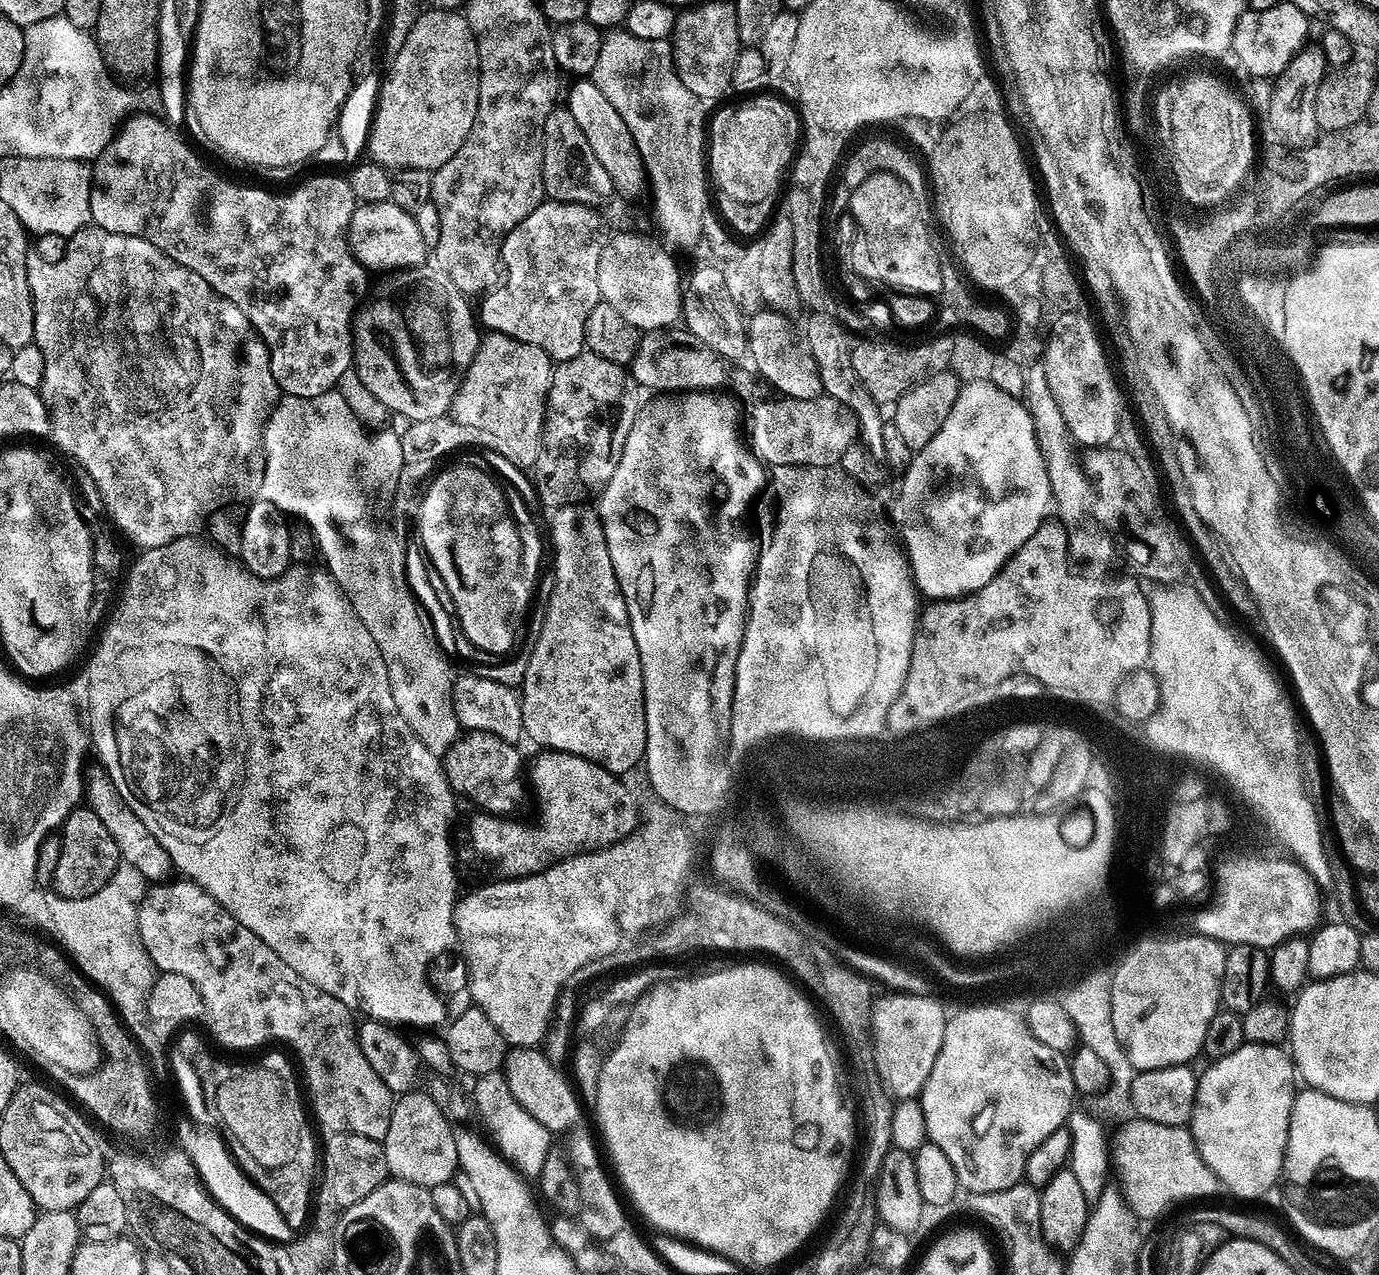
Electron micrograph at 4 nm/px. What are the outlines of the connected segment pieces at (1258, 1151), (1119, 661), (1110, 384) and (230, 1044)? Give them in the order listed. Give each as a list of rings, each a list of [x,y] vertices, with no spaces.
[[[1245,1042],[1234,1054],[1211,1061],[1205,1072],[1199,1073],[1190,1131],[1202,1162],[1218,1174],[1221,1185],[1240,1200],[1256,1200],[1272,1187],[1277,1187],[1284,1170],[1284,1151],[1288,1141],[1288,1127],[1292,1103],[1298,1091],[1298,1073],[1291,1055],[1280,1044],[1249,1044]]]
[[[1049,518],[1022,542],[1022,546],[1013,554],[1008,561],[982,586],[982,590],[971,592],[969,596],[962,596],[955,600],[933,600],[927,606],[928,609],[919,613],[916,621],[916,633],[912,643],[913,659],[912,674],[908,679],[908,692],[896,700],[896,705],[890,706],[890,712],[886,716],[891,720],[892,731],[896,733],[910,732],[911,728],[920,728],[923,724],[932,723],[940,716],[951,716],[952,713],[960,712],[961,709],[968,708],[972,700],[976,700],[976,688],[980,684],[996,684],[1001,676],[1006,676],[1009,672],[1018,670],[1019,672],[1030,672],[1044,680],[1044,683],[1052,684],[1053,687],[1061,688],[1061,696],[1069,696],[1073,699],[1088,701],[1088,703],[1103,703],[1112,696],[1112,688],[1116,687],[1116,681],[1120,680],[1125,672],[1131,668],[1147,665],[1152,655],[1152,606],[1147,595],[1140,593],[1140,588],[1132,580],[1116,580],[1113,584],[1107,584],[1104,580],[1080,580],[1076,572],[1072,572],[1073,565],[1070,563],[1068,554],[1068,535],[1064,525],[1055,518]]]
[[[1079,311],[1062,312],[1052,324],[1052,333],[1047,333],[1043,345],[1042,363],[1046,370],[1046,382],[1054,393],[1054,402],[1066,418],[1066,426],[1072,439],[1085,449],[1103,448],[1111,445],[1120,428],[1120,390],[1116,376],[1108,365],[1108,356],[1100,345],[1096,328],[1080,316]]]
[[[168,878],[163,882],[153,883],[145,891],[144,897],[136,905],[136,909],[138,910],[138,934],[142,938],[142,946],[146,948],[146,954],[152,959],[152,967],[157,973],[169,972],[170,974],[182,974],[182,978],[190,978],[190,982],[200,995],[203,1019],[208,1019],[208,1028],[218,1043],[225,1044],[228,1048],[256,1048],[259,1044],[266,1043],[267,1040],[281,1040],[282,1043],[289,1044],[296,1051],[296,1056],[300,1059],[301,1066],[304,1067],[304,1080],[308,1083],[309,1094],[312,1095],[312,1112],[316,1115],[317,1122],[324,1127],[325,1133],[362,1134],[362,1138],[374,1138],[381,1142],[386,1138],[386,1130],[390,1130],[394,1093],[388,1089],[386,1082],[382,1082],[382,1078],[378,1078],[378,1073],[371,1068],[370,1062],[366,1062],[366,1058],[362,1058],[362,1050],[356,1041],[358,1024],[355,1019],[352,1021],[353,1009],[338,1002],[338,998],[326,994],[326,990],[318,990],[318,986],[314,986],[314,982],[306,982],[306,978],[302,978],[302,974],[290,970],[290,966],[286,966],[286,962],[282,962],[282,958],[278,958],[278,954],[274,954],[274,950],[270,950],[270,946],[266,946],[266,942],[262,942],[262,938],[258,938],[258,934],[246,930],[246,926],[242,926],[242,922],[238,922],[238,918],[234,918],[230,914],[230,910],[222,907],[210,893],[204,892],[202,886],[198,886],[192,880]]]

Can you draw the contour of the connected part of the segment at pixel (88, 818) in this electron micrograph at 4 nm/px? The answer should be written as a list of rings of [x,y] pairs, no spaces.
[[[77,806],[72,813],[64,819],[58,832],[60,838],[60,853],[58,866],[54,870],[51,887],[55,895],[66,898],[86,898],[90,894],[98,894],[106,882],[116,872],[116,867],[122,862],[120,851],[110,838],[110,830],[102,823],[102,818],[94,814],[94,810],[87,806]]]

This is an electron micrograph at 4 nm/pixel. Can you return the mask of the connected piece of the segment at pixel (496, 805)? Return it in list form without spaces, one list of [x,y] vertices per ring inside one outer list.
[[[465,731],[442,757],[448,785],[461,797],[470,796],[480,807],[484,808],[482,810],[485,813],[495,814],[501,818],[507,817],[512,814],[508,812],[514,811],[523,802],[524,786],[526,787],[525,781],[520,781],[520,752],[516,747],[513,741],[503,740],[489,732]]]

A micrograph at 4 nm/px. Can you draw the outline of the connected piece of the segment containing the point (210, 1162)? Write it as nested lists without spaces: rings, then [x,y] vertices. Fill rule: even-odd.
[[[188,1118],[182,1120],[176,1128],[176,1136],[180,1139],[179,1147],[192,1160],[194,1167],[197,1168],[199,1181],[207,1189],[212,1199],[221,1204],[238,1223],[258,1236],[263,1236],[265,1240],[273,1241],[281,1246],[287,1245],[293,1239],[294,1229],[286,1226],[286,1218],[282,1218],[282,1214],[278,1214],[278,1206],[274,1206],[274,1202],[270,1202],[270,1198],[266,1198],[266,1194],[262,1194],[260,1187],[252,1183],[244,1175],[244,1171],[236,1165],[229,1145],[223,1144],[212,1133],[214,1131],[201,1130]]]

